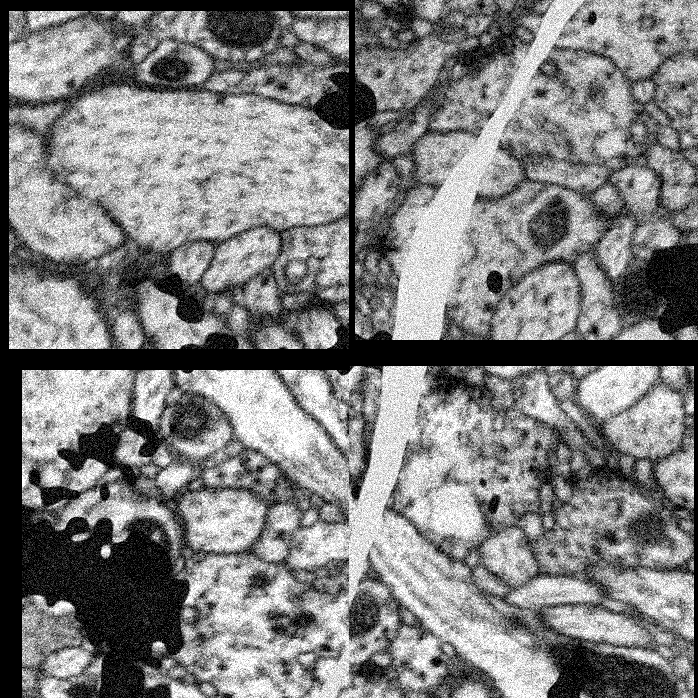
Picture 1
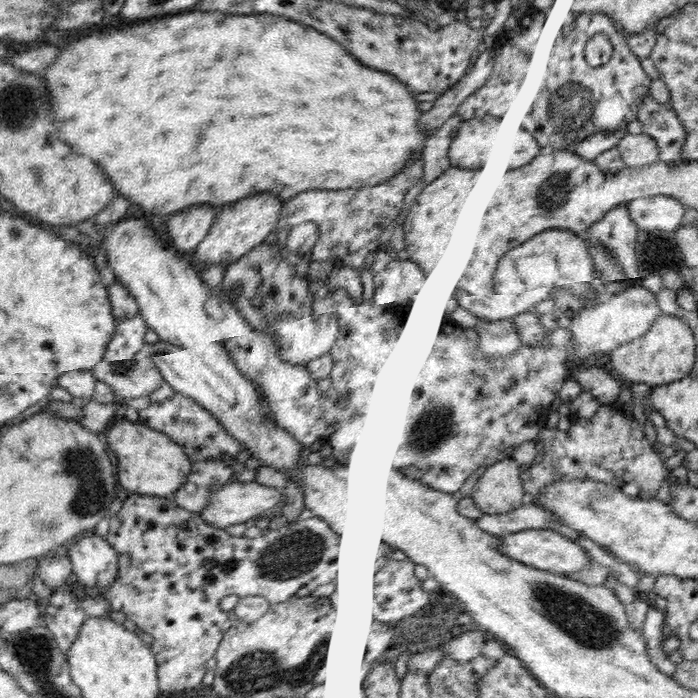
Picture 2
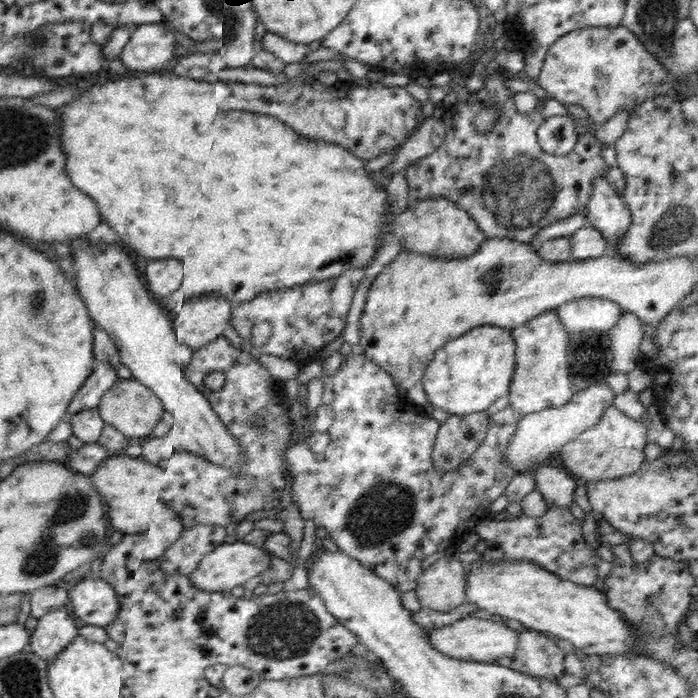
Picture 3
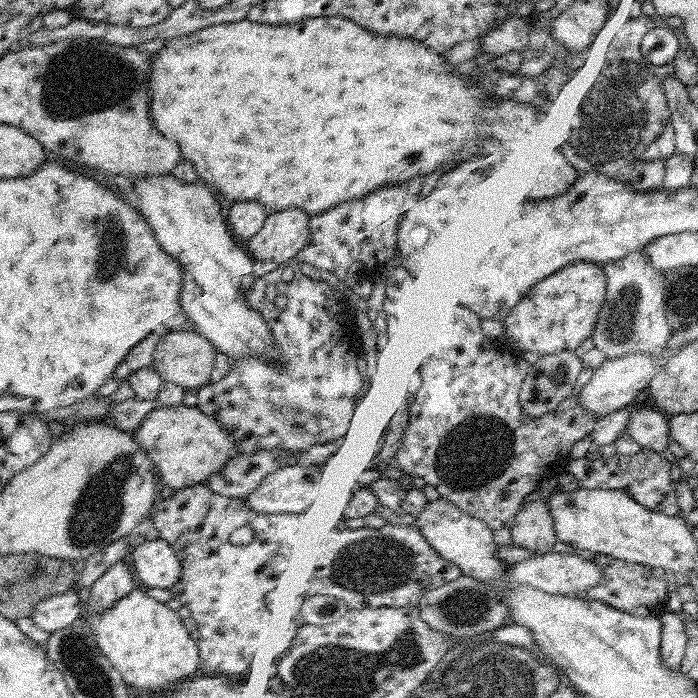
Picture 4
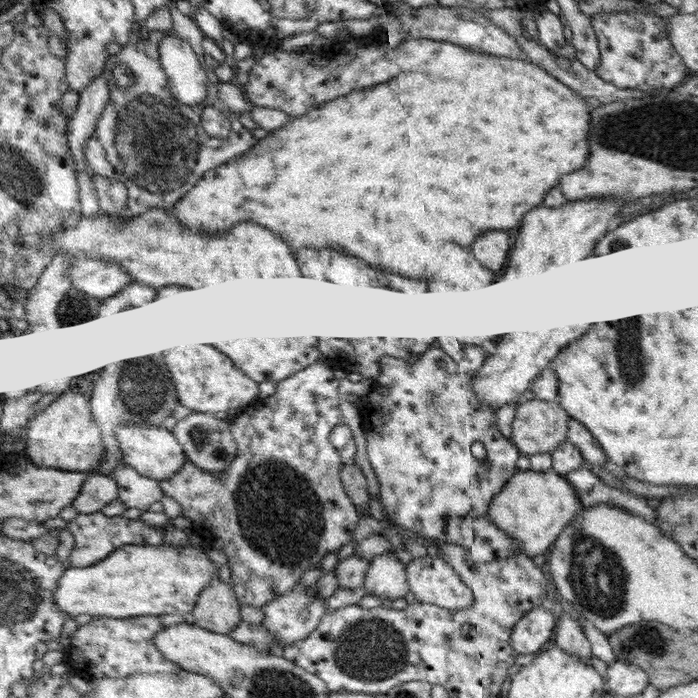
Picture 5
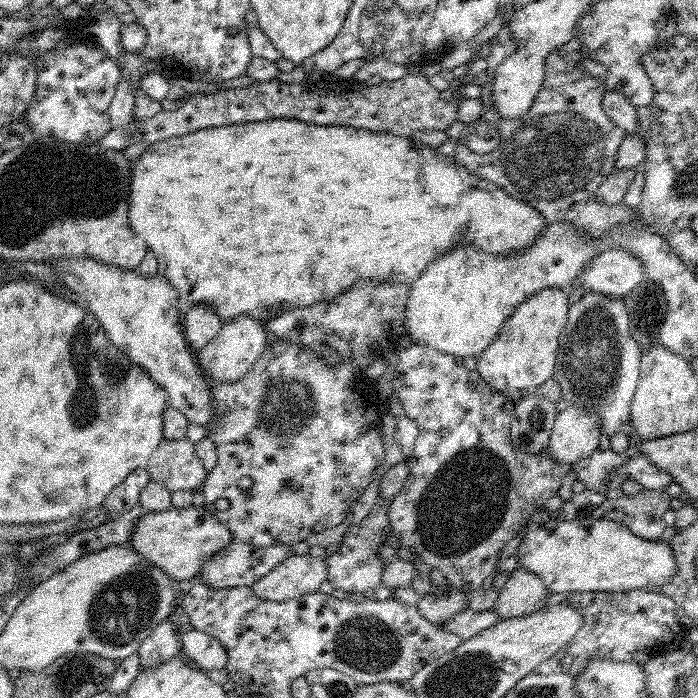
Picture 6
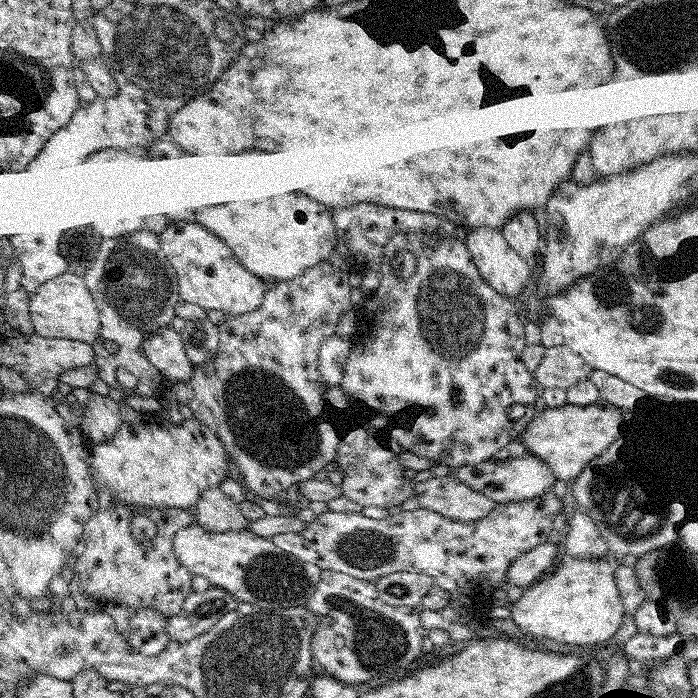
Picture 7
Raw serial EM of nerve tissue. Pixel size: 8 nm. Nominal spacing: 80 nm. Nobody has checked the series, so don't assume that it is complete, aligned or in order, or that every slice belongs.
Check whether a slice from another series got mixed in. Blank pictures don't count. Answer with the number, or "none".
none

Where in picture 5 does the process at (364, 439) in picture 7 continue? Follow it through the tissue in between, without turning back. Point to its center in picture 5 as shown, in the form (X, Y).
(388, 576)

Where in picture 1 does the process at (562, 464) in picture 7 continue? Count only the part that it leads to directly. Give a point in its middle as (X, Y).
(223, 521)

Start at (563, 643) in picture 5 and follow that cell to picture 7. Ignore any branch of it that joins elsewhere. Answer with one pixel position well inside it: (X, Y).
(581, 540)

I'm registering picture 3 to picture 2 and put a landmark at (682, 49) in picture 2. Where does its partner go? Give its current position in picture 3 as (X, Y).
(648, 141)

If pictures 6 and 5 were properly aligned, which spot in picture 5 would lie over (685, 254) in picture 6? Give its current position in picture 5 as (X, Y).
(41, 272)

